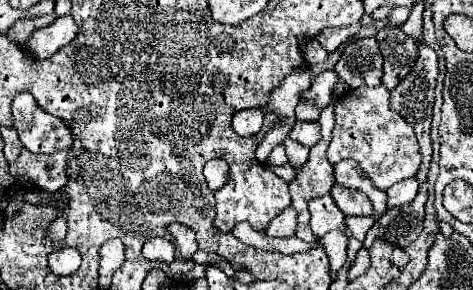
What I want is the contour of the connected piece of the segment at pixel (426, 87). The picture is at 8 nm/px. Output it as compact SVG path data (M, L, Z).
M418 43L418 61L412 69L412 73L390 93L390 109L396 111L400 117L404 117L416 131L416 137L420 141L420 153L422 153L422 165L418 171L420 183L426 181L430 171L430 159L432 159L432 141L430 141L430 121L432 121L432 105L434 105L434 87L438 77L438 55L426 45Z

